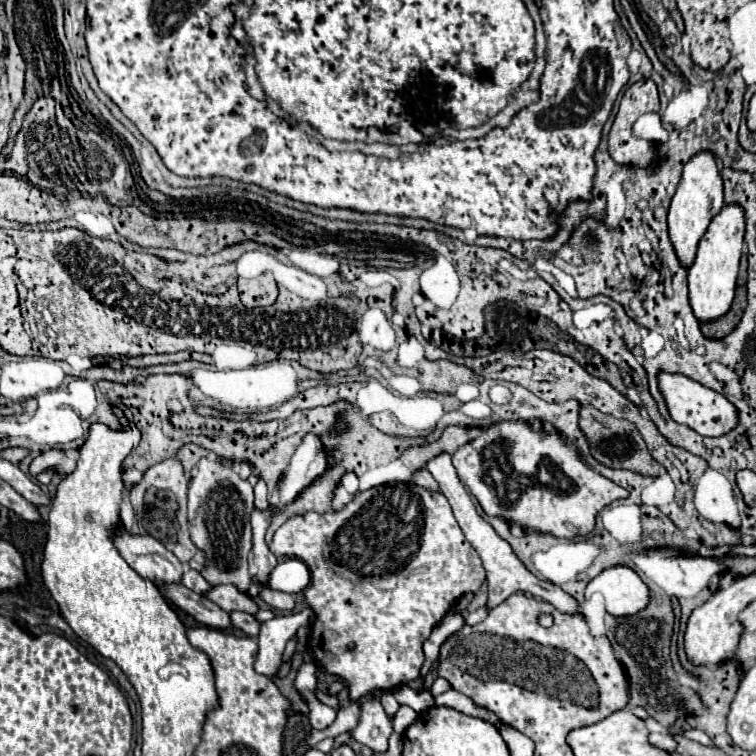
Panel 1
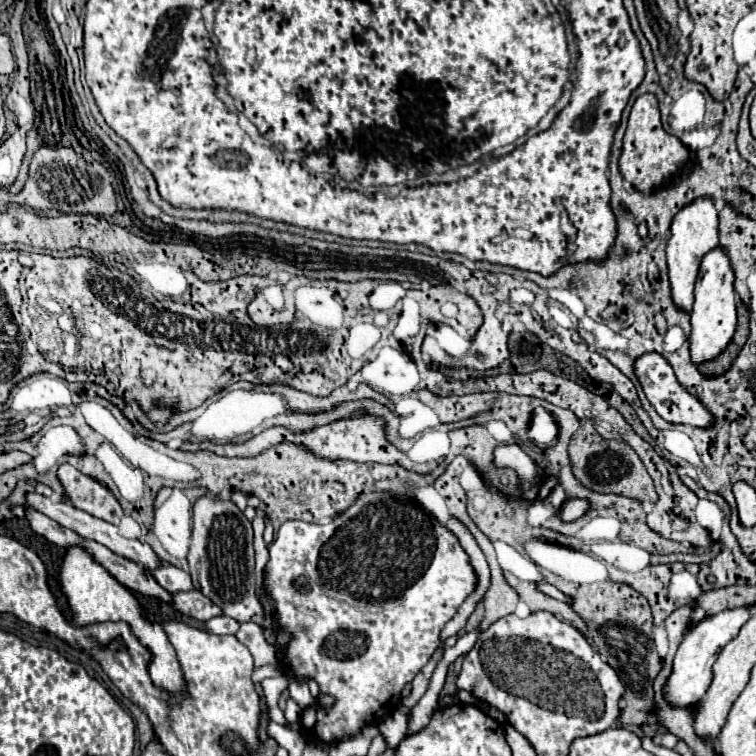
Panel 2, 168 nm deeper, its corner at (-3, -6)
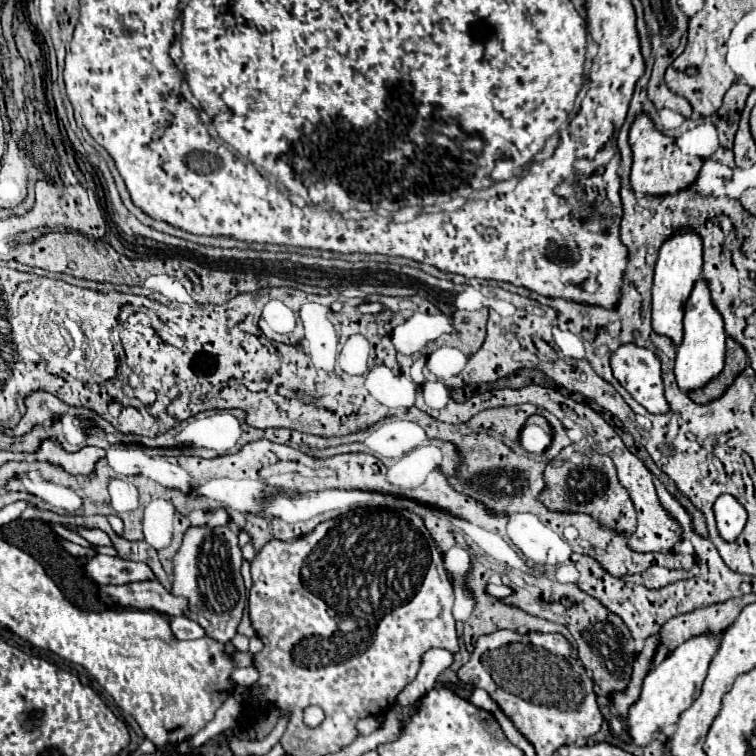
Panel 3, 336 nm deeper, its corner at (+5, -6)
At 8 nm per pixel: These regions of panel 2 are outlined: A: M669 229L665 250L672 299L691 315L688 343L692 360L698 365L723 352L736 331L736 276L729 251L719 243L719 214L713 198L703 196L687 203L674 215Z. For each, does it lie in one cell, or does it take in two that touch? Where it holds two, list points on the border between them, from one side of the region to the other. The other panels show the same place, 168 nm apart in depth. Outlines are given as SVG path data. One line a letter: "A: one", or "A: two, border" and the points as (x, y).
A: two, border (719, 243), (712, 247), (700, 260), (692, 292), (693, 301), (690, 313)

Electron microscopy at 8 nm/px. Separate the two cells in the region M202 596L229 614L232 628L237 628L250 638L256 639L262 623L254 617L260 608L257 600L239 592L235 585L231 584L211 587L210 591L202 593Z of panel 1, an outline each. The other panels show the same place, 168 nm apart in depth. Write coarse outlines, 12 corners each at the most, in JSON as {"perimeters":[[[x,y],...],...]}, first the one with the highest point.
{"perimeters":[[[235,585],[211,587],[202,593],[224,612],[254,615],[259,602]],[[228,612],[232,628],[256,639],[262,622],[246,612]]]}

